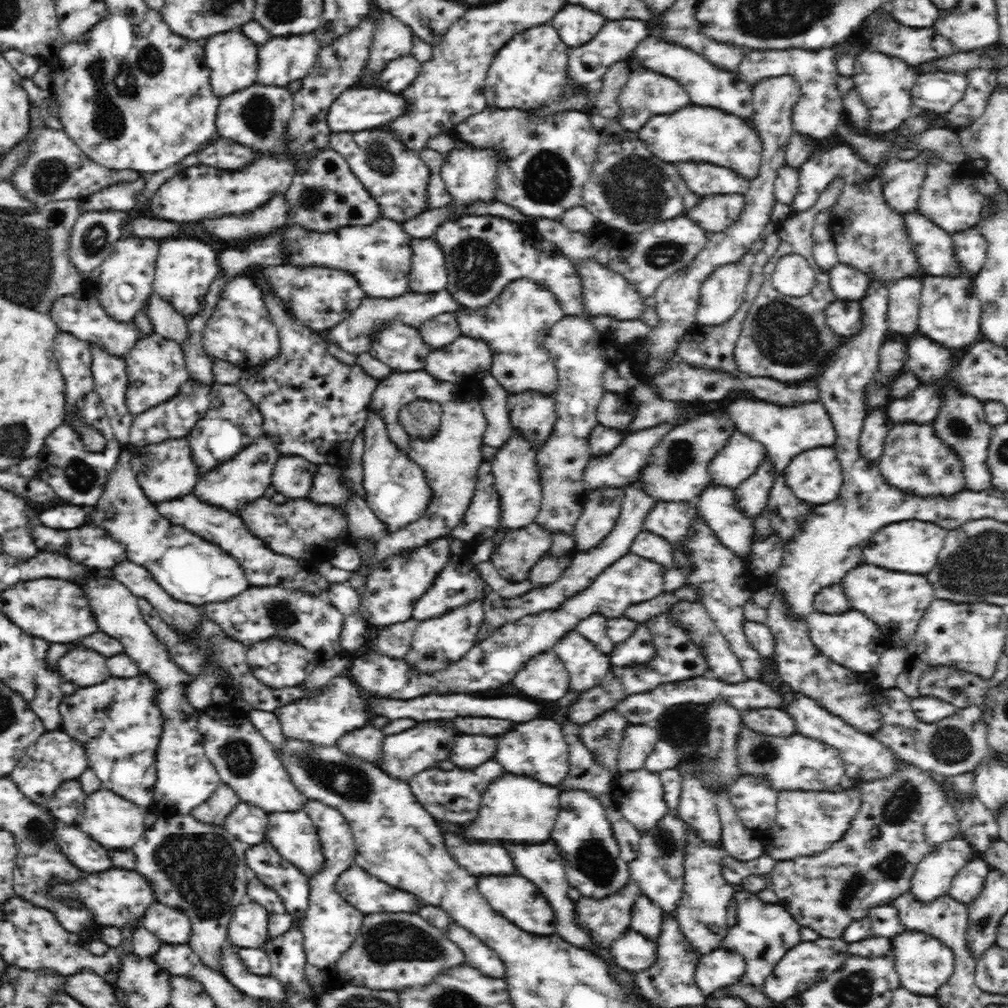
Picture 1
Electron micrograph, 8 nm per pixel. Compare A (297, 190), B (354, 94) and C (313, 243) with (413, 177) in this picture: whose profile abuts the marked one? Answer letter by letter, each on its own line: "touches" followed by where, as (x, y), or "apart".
A: touches (357, 178)
B: touches (357, 131)
C: touches (391, 219)

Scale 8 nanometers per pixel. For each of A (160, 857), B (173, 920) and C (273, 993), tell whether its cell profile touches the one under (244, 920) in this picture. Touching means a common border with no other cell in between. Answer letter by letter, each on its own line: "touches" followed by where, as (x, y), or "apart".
A: touches (231, 917)
B: apart
C: touches (234, 944)

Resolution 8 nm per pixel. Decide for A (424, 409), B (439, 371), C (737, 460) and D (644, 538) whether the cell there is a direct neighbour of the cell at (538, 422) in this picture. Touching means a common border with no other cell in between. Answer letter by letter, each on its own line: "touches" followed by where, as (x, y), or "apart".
A: apart
B: apart
C: apart
D: apart

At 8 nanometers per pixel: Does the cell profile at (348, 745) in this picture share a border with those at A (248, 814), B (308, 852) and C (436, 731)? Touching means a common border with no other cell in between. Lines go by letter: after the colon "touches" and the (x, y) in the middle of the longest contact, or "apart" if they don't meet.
A: apart
B: apart
C: touches (381, 752)

